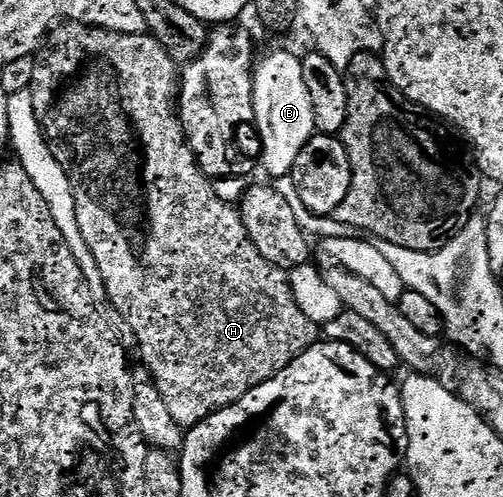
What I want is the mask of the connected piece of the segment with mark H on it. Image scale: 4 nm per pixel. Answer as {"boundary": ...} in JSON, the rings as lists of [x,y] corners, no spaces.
{"boundary":[[[63,22],[51,29],[38,53],[34,87],[40,97],[48,96],[47,105],[44,108],[42,105],[41,108],[43,132],[57,162],[61,162],[69,170],[77,210],[77,226],[81,226],[81,238],[85,238],[85,246],[89,246],[89,250],[93,250],[93,258],[97,258],[97,270],[101,270],[107,300],[115,307],[116,314],[131,327],[131,332],[139,343],[142,367],[151,371],[157,390],[161,390],[161,398],[165,398],[165,406],[169,406],[169,411],[173,414],[173,422],[177,422],[184,430],[190,430],[214,412],[220,412],[222,408],[229,407],[245,394],[249,394],[249,390],[261,386],[261,382],[285,370],[285,366],[292,364],[299,355],[317,343],[321,332],[313,321],[305,318],[301,306],[297,306],[297,298],[293,298],[290,275],[263,258],[261,250],[257,250],[257,246],[253,244],[253,238],[247,233],[238,207],[217,198],[212,177],[203,173],[193,150],[187,144],[187,135],[179,120],[177,97],[180,83],[180,69],[165,50],[165,46],[161,46],[161,42],[157,42],[154,36],[121,34],[90,24]]]}

